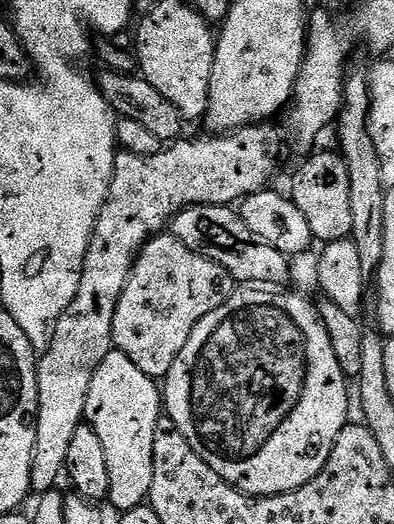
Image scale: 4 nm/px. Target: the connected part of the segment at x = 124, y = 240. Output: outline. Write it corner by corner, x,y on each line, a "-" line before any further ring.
270,123
247,125
245,129
237,129
234,133
225,135
201,135
195,141
179,139
151,157
125,151
115,152
112,183
108,187
104,207
94,224
94,234
80,277
80,291
76,291
76,299
72,299
68,311
60,315
50,334
50,344
46,346
38,363
38,427
32,469
32,489
35,494
51,492
57,486
54,484
63,480
68,447
86,420
88,387
92,387
92,375
96,375
100,363
104,363
104,359
114,349
112,323
116,319
116,307
138,254
153,237
165,234
174,216
183,209
193,209
200,205
230,207
253,193
263,192
269,186
266,184
274,177
274,168
282,153
282,137
272,126

